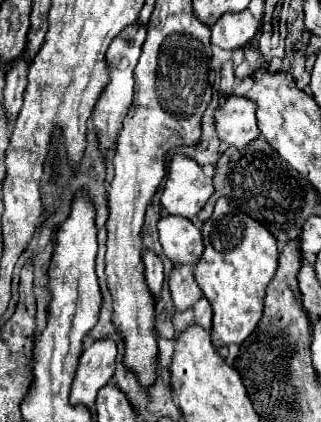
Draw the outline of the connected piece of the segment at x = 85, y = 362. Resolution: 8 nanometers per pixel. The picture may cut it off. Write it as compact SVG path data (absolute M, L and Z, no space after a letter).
M99 338L87 350L83 350L71 386L71 402L91 406L97 398L97 392L107 386L115 374L115 360L117 344L113 338Z

